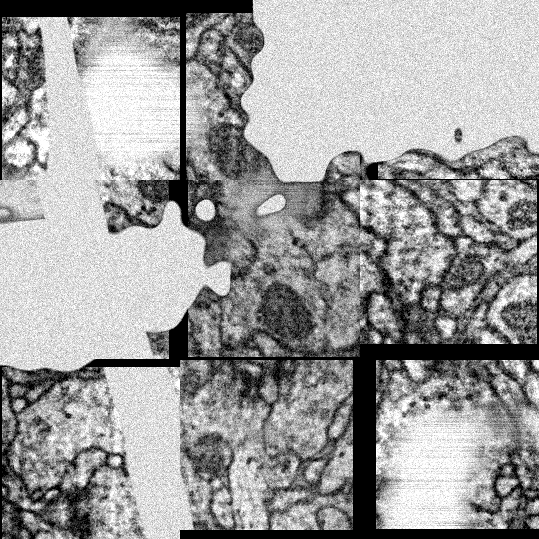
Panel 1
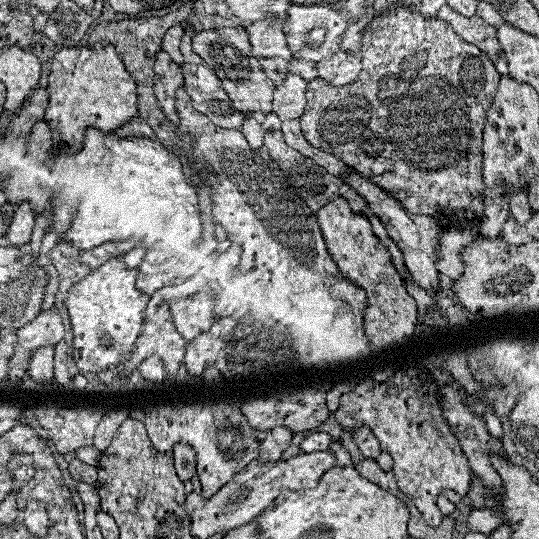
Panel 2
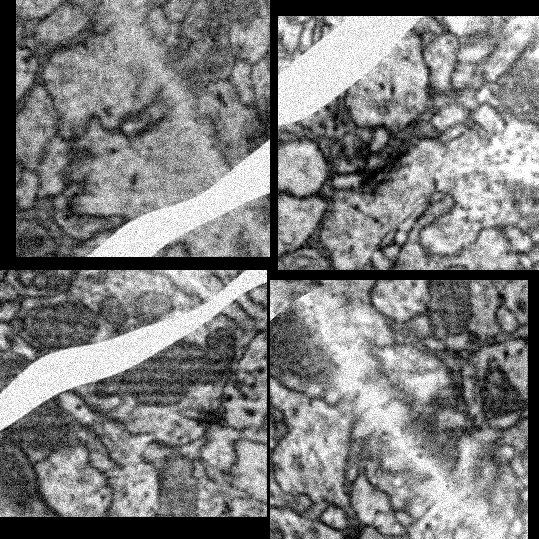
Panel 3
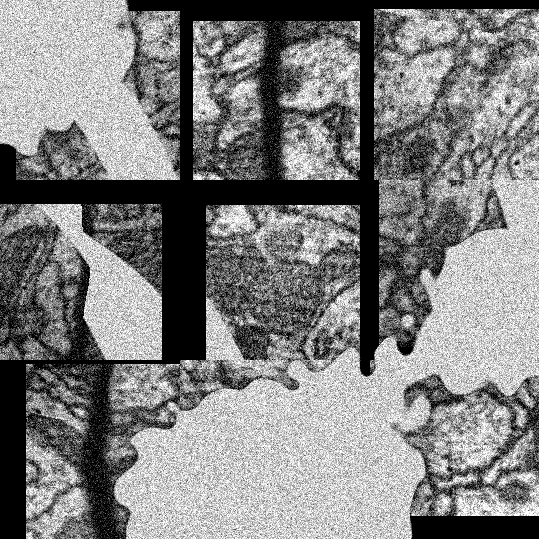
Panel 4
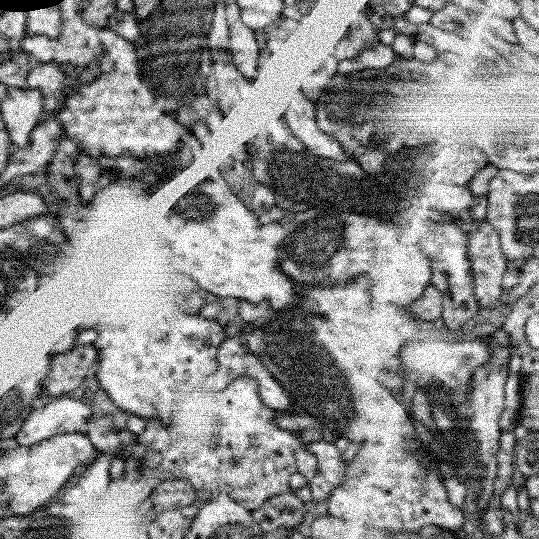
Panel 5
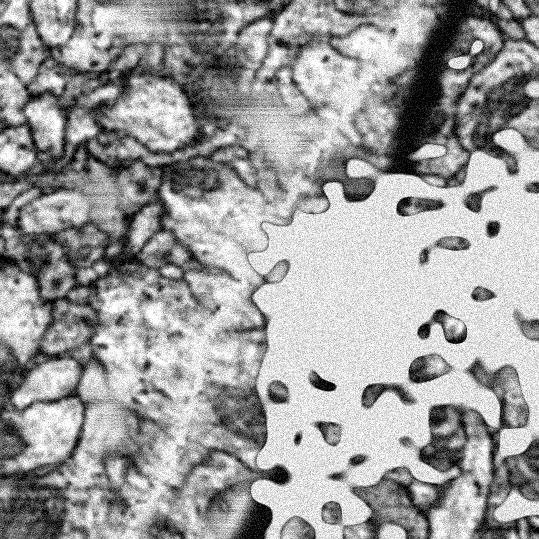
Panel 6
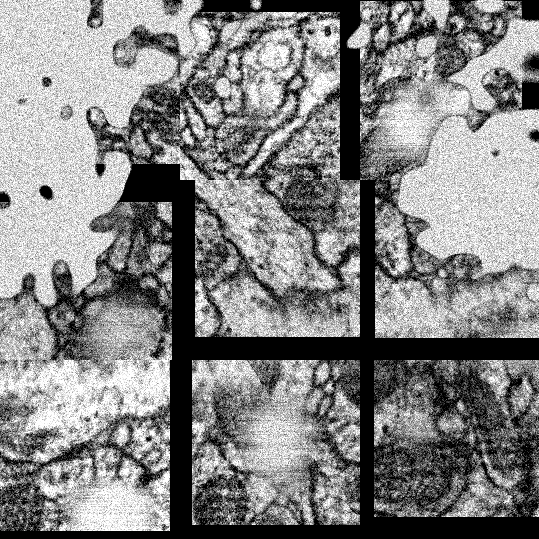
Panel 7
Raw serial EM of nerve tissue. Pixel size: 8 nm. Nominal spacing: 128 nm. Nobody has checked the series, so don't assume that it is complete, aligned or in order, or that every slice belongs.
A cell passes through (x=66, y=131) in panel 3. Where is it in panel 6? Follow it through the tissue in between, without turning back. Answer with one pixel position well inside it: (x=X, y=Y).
(x=156, y=112)

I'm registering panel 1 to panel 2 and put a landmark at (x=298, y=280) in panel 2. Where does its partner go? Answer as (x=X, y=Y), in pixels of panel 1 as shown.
(x=323, y=254)

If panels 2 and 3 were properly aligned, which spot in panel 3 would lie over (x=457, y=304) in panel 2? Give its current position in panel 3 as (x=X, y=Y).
(x=204, y=477)

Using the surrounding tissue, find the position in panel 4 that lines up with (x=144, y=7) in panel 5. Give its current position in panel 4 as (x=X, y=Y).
(x=535, y=386)

